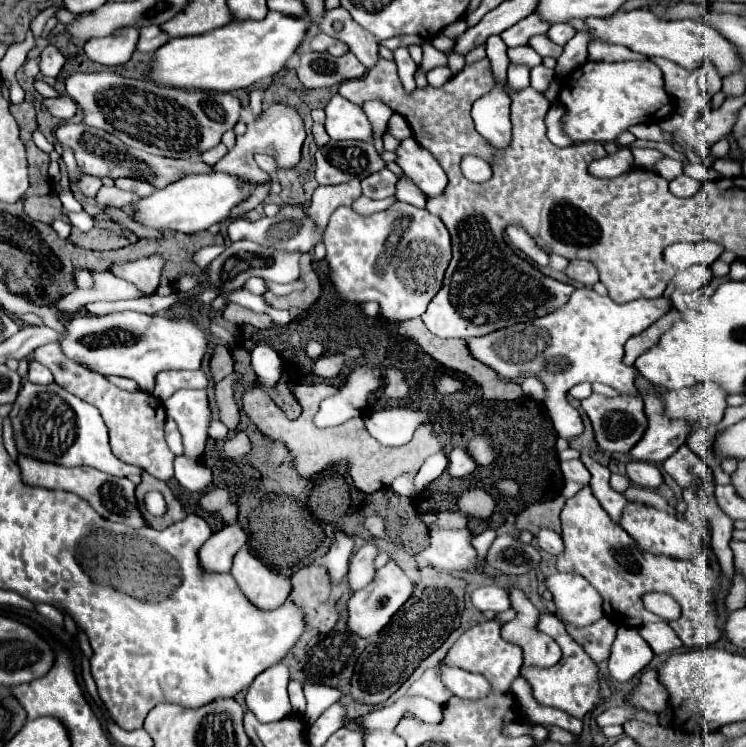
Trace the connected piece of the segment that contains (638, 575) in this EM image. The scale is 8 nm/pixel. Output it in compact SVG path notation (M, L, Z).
M584 485L570 497L560 513L564 551L556 557L556 569L562 573L582 575L604 599L604 615L618 627L642 627L650 621L660 621L658 615L644 611L642 595L648 591L664 591L672 595L682 615L670 621L670 627L688 648L712 645L720 639L722 631L716 627L718 620L716 596L720 586L720 573L710 567L696 567L690 561L652 555L628 537L628 533L614 523L608 513L598 505L590 487Z

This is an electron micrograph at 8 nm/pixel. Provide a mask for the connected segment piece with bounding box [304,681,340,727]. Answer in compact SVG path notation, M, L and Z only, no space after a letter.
M310 681L304 683L304 695L307 701L304 723L308 727L312 727L312 723L322 715L322 709L328 709L334 701L340 699L340 691L326 685L316 685Z

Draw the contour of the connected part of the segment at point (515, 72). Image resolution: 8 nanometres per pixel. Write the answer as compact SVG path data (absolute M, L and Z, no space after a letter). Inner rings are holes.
M508 67L508 87L512 91L522 91L528 87L528 67Z

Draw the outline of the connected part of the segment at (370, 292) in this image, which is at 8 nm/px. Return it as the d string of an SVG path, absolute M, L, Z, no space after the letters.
M396 201L386 211L372 213L368 217L356 213L352 207L338 207L326 227L324 245L328 261L328 279L338 291L340 299L357 304L376 301L380 305L380 315L394 323L416 319L426 311L428 303L442 287L444 271L448 269L448 263L452 259L450 233L442 225L442 221L430 215L426 209L416 209L400 201Z

